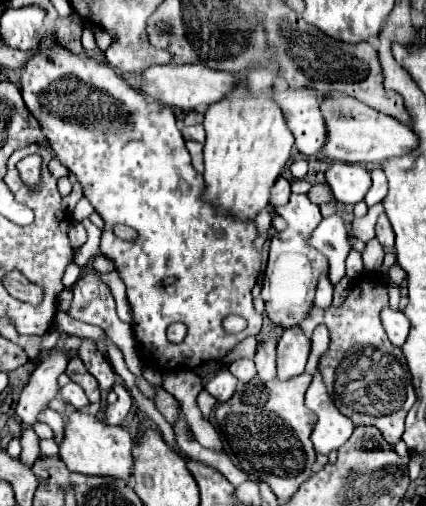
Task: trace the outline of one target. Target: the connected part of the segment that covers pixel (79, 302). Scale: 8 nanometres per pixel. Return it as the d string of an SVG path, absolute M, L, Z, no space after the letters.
M91 266L83 278L79 278L73 286L73 306L69 310L69 314L77 320L83 320L87 324L95 324L95 326L101 326L105 330L105 334L111 336L111 340L117 344L117 348L123 352L123 358L127 362L127 368L135 374L135 382L137 382L137 388L141 390L143 396L147 396L149 400L155 400L155 388L143 378L141 374L141 368L143 368L143 360L141 360L141 352L139 352L139 346L137 346L137 340L135 340L135 334L133 334L133 328L129 324L123 324L119 318L117 318L117 312L115 312L115 300L109 292L109 286L99 278L99 272Z

